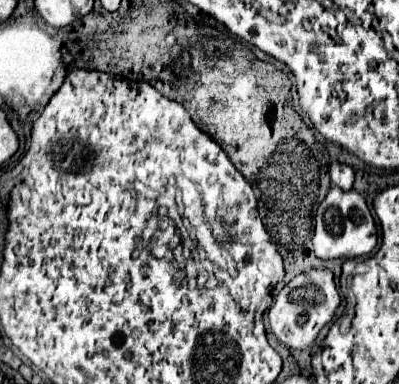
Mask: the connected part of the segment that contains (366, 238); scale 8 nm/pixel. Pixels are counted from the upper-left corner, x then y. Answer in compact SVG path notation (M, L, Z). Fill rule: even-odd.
M331 186L329 194L317 208L315 218L315 236L313 236L313 250L315 256L321 260L333 260L333 258L359 258L369 254L377 246L377 226L371 216L371 210L367 206L367 200L357 194L355 190L341 190L337 186Z

